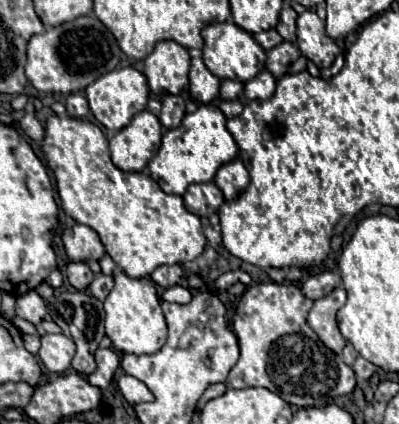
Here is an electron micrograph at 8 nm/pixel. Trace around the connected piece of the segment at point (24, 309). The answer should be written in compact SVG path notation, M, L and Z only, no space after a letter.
M31 290L17 296L17 316L29 320L31 324L39 324L47 316L47 304L35 290Z

